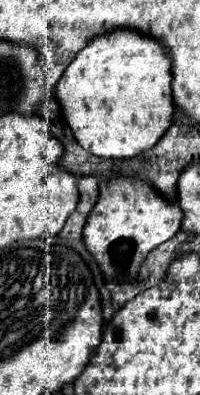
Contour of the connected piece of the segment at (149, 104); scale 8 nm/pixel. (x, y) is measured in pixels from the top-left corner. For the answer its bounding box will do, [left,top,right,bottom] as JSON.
[56,31,174,159]

